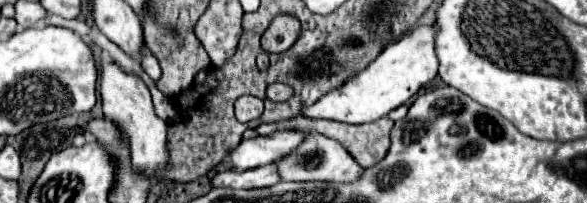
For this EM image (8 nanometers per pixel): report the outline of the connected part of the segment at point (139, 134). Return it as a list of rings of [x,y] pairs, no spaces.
[[[102,61],[100,63],[100,97],[102,97],[102,109],[104,117],[114,121],[130,141],[130,151],[132,151],[132,165],[136,169],[142,169],[152,183],[156,183],[156,167],[166,167],[168,163],[168,149],[166,149],[166,131],[168,123],[156,117],[152,101],[150,101],[150,91],[142,81],[138,81],[138,75],[126,73],[120,65],[114,61]]]

